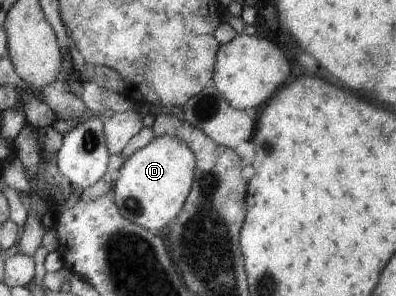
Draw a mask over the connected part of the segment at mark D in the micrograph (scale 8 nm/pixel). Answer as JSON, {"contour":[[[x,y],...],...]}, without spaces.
{"contour":[[[158,135],[125,158],[109,196],[128,222],[149,231],[160,230],[180,212],[192,184],[194,167],[195,156],[187,144],[175,136]]]}

